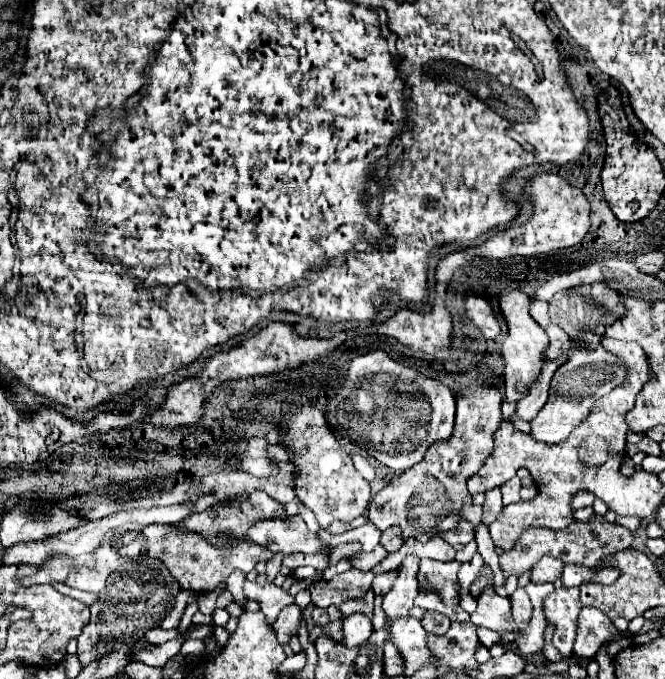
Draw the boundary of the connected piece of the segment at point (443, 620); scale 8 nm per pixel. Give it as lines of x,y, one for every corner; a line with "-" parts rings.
425,611
425,615
421,617
421,625
431,633
445,633
449,629
449,623
449,617
439,611

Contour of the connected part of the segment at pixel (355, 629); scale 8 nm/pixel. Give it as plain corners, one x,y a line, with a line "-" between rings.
353,613
349,617
343,619
343,645
345,647
359,647
363,643
367,643
367,639
373,633
371,627
371,619
363,613

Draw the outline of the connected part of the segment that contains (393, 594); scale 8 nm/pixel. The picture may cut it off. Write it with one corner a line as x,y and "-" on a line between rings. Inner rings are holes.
407,555
405,561
399,567
399,573
395,577
393,589
383,597
383,611
387,617
407,617
409,609
413,607
413,599
419,593
419,557

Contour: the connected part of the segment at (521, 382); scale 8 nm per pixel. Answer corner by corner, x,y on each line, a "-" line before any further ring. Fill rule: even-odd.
507,291
499,293
499,311
507,323
507,337
501,347
501,355
505,361
505,389
507,389
507,399
509,401
519,401
523,393
527,393
529,385
535,381
539,369
541,369
541,359
545,357
545,347
547,347
547,333
531,319
529,315
529,303
531,299
521,293
521,291

